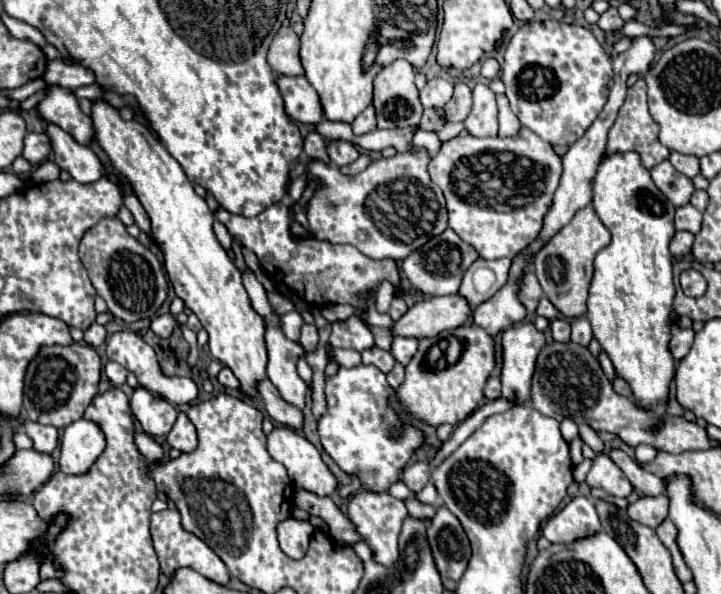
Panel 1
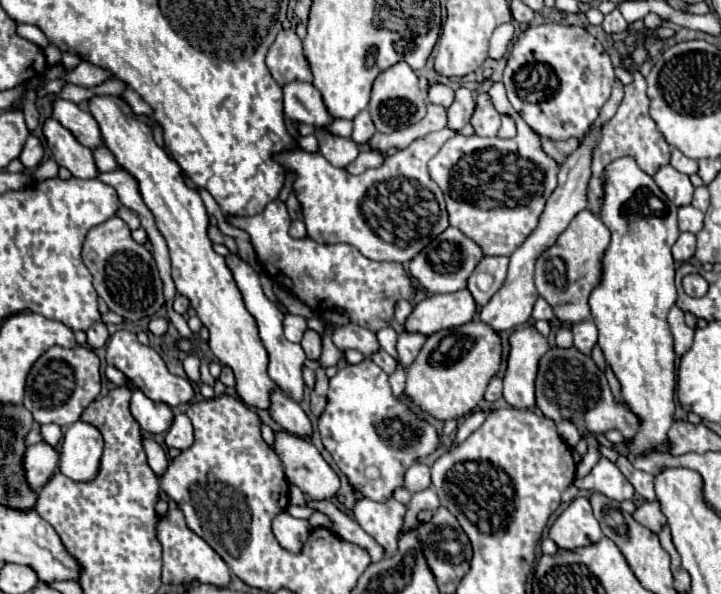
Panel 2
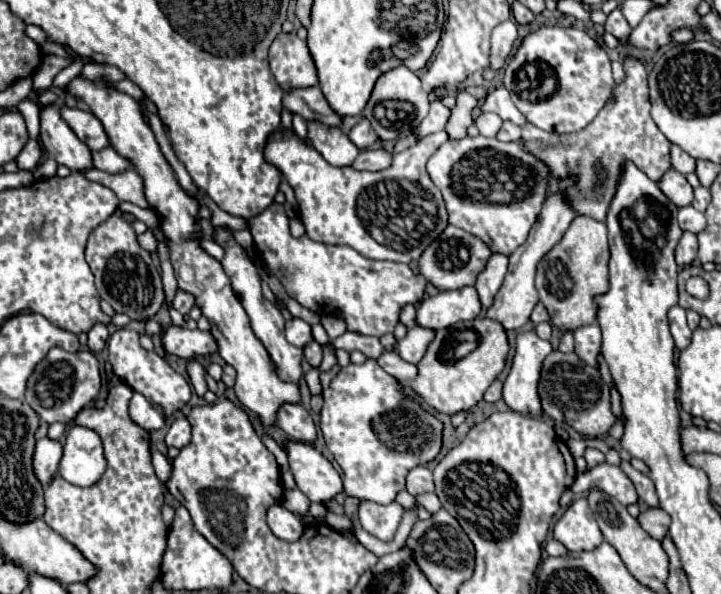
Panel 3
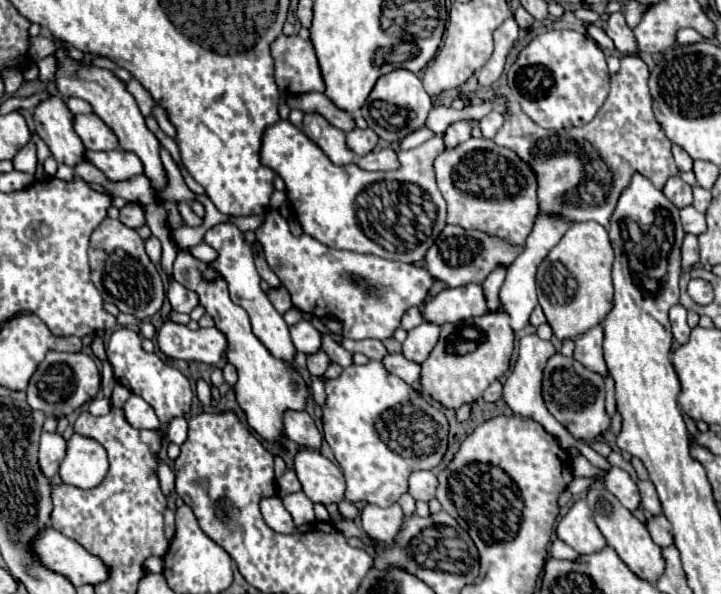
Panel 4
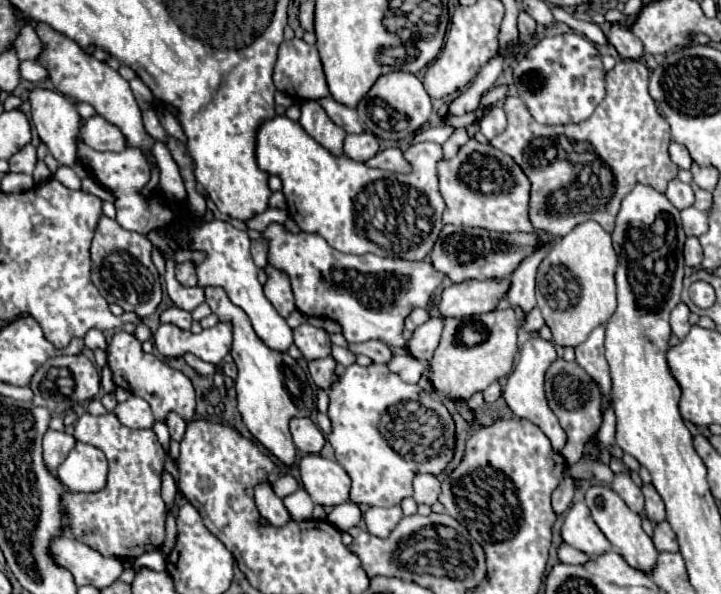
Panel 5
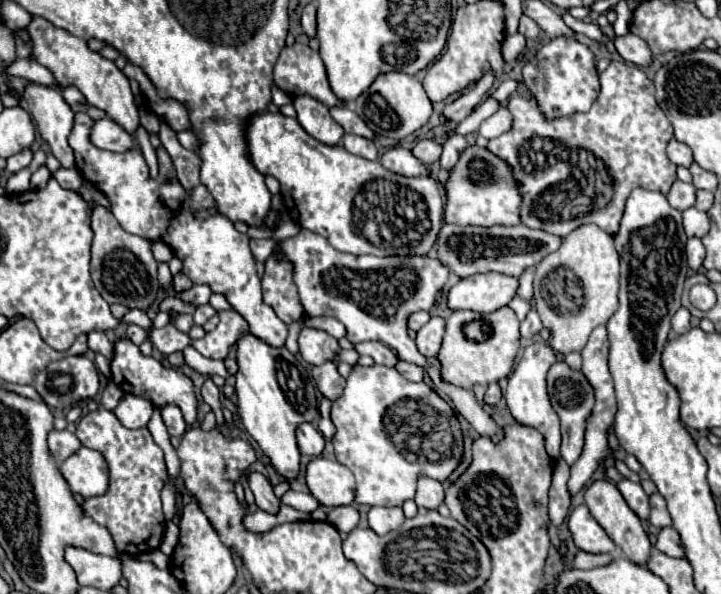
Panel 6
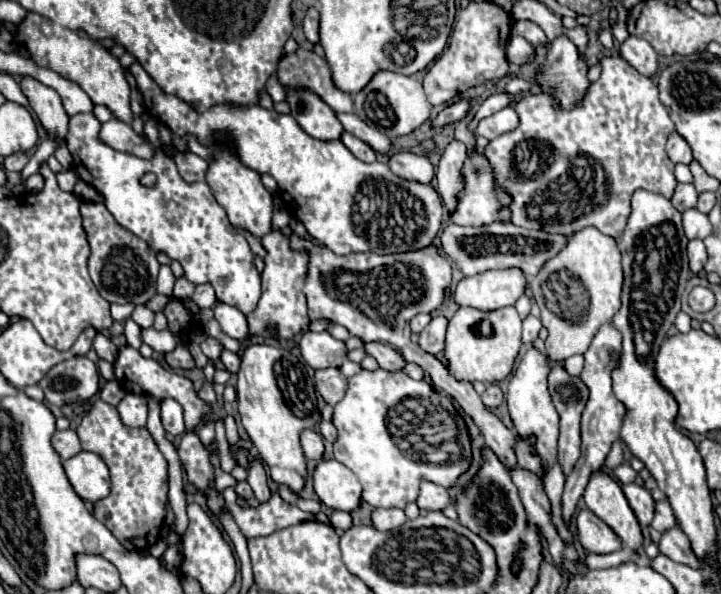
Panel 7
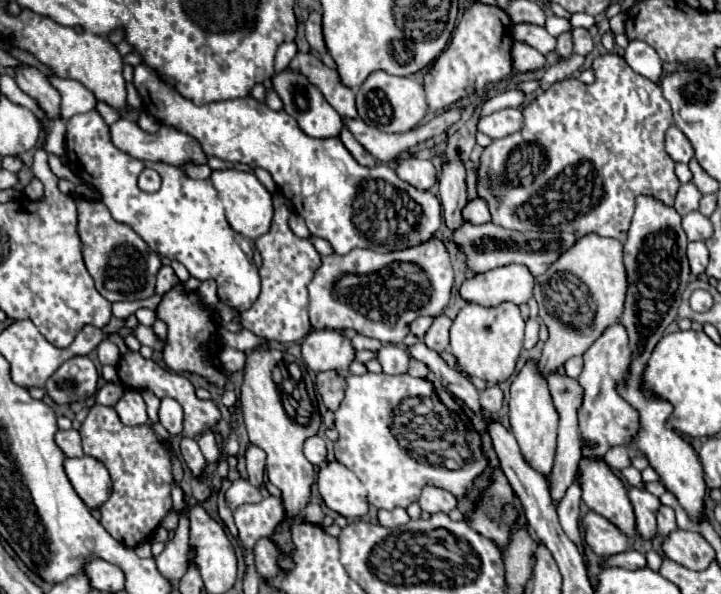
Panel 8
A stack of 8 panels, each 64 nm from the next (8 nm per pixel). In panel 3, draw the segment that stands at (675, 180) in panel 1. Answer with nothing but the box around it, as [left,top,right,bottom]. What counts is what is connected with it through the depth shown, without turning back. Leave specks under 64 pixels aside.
[660,170,692,208]

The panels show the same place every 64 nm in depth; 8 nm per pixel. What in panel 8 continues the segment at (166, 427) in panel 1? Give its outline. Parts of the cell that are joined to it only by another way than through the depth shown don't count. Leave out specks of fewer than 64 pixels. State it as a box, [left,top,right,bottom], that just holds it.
[114,390,148,426]

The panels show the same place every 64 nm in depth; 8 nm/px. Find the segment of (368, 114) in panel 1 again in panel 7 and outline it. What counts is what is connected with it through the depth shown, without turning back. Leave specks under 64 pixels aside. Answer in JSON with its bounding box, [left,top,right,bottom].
[340,132,376,162]

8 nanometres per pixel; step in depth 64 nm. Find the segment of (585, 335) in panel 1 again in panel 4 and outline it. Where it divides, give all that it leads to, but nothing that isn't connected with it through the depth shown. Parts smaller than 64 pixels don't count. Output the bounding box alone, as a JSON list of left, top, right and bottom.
[574,326,608,378]

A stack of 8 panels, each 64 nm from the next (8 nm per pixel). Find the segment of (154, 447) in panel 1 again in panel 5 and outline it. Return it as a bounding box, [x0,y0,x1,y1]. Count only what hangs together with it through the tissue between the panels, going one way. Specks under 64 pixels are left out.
[162,472,176,512]

